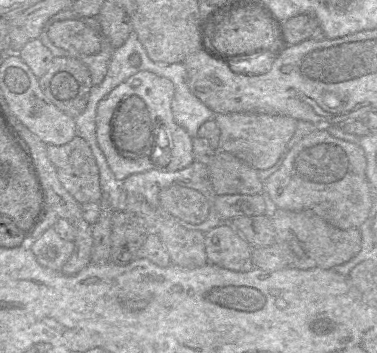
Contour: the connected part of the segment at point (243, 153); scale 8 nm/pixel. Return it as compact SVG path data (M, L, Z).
M243 112L215 114L214 120L220 129L219 149L233 154L256 170L266 170L275 165L298 123L290 116Z

